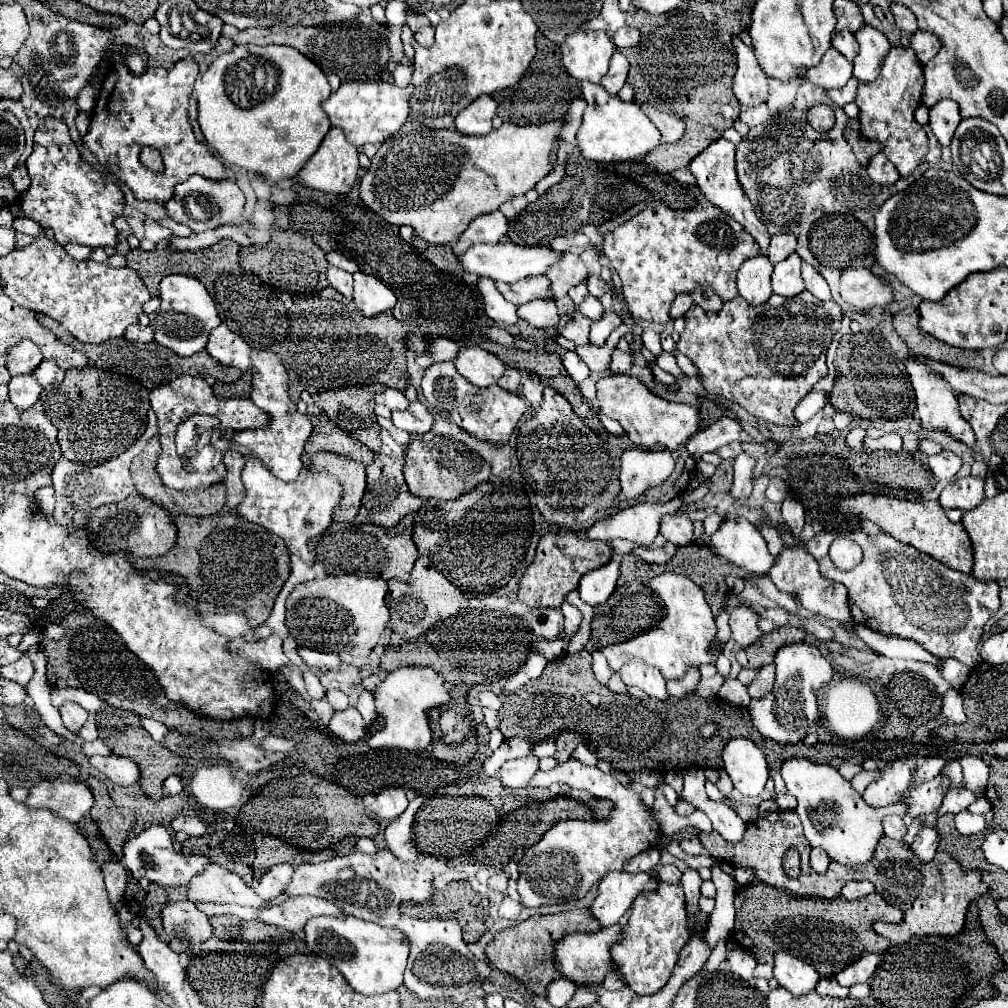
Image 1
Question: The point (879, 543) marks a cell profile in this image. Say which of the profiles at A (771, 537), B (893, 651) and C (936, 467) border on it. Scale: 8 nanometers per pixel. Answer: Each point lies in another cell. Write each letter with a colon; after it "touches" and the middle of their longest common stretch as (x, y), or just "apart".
A: touches (781, 540)
B: touches (900, 637)
C: apart

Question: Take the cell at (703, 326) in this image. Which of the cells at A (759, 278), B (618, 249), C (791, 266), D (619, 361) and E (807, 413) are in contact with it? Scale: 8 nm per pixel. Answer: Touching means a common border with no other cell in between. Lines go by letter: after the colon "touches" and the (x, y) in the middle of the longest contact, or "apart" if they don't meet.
A: touches (751, 303)
B: touches (731, 299)
C: touches (786, 296)
D: apart
E: touches (798, 404)

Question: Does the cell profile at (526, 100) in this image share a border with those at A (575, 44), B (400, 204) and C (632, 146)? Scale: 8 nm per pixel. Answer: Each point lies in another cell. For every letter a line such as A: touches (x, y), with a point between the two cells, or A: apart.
A: touches (564, 66)
B: touches (532, 123)
C: touches (581, 88)

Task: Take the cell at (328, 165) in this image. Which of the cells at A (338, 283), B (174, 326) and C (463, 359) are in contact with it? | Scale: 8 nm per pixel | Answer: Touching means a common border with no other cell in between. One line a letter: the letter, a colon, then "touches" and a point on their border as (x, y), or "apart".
A: apart
B: apart
C: apart

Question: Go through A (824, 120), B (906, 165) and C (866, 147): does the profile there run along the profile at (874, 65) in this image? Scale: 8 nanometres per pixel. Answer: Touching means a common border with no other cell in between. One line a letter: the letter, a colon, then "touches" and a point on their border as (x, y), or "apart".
A: apart
B: touches (879, 71)
C: apart

